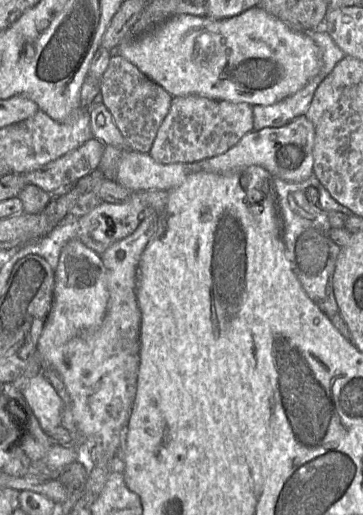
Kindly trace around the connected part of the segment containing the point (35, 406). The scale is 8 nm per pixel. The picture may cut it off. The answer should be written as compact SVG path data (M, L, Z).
M43 373L28 380L23 389L23 402L29 405L45 433L61 425L63 401Z

